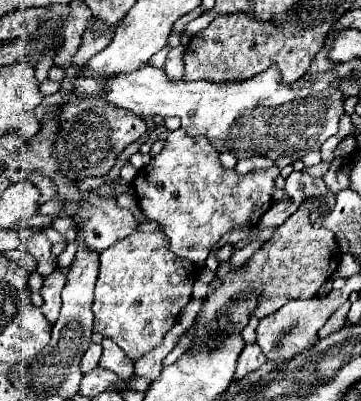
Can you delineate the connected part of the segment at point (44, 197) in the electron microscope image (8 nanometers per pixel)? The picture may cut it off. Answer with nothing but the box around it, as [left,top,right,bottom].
[29,173,56,205]

